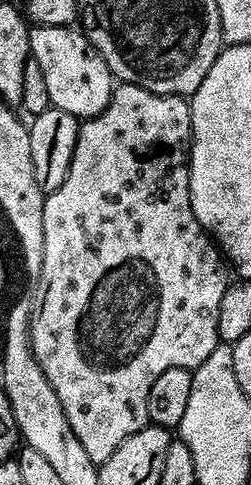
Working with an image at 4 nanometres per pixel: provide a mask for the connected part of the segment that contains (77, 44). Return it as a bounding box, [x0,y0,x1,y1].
[30,26,114,121]

